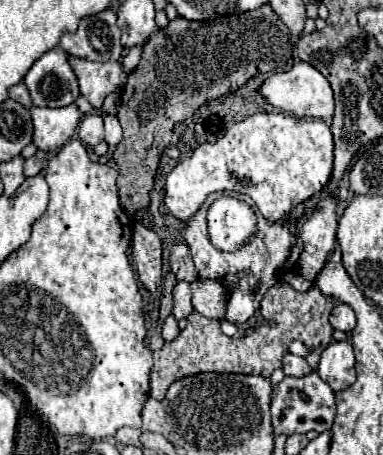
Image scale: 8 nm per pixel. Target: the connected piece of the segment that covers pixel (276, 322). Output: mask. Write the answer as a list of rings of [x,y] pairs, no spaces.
[[[275,283],[263,297],[261,301],[261,314],[265,317],[266,326],[260,326],[253,335],[245,335],[245,337],[227,337],[221,331],[219,321],[213,321],[205,315],[201,315],[199,311],[193,311],[187,317],[187,327],[179,333],[177,339],[173,339],[171,343],[165,343],[159,351],[153,353],[153,369],[151,369],[151,397],[155,399],[163,399],[167,387],[185,375],[193,375],[193,373],[203,373],[203,371],[215,371],[215,373],[245,373],[245,375],[261,375],[261,377],[269,377],[275,369],[281,367],[281,357],[287,353],[287,345],[295,339],[299,339],[303,345],[307,345],[307,349],[317,349],[317,347],[326,347],[332,341],[333,327],[329,323],[329,315],[333,311],[333,299],[325,297],[317,287],[311,287],[307,293],[295,293],[293,289],[287,289],[287,285],[283,283]]]

